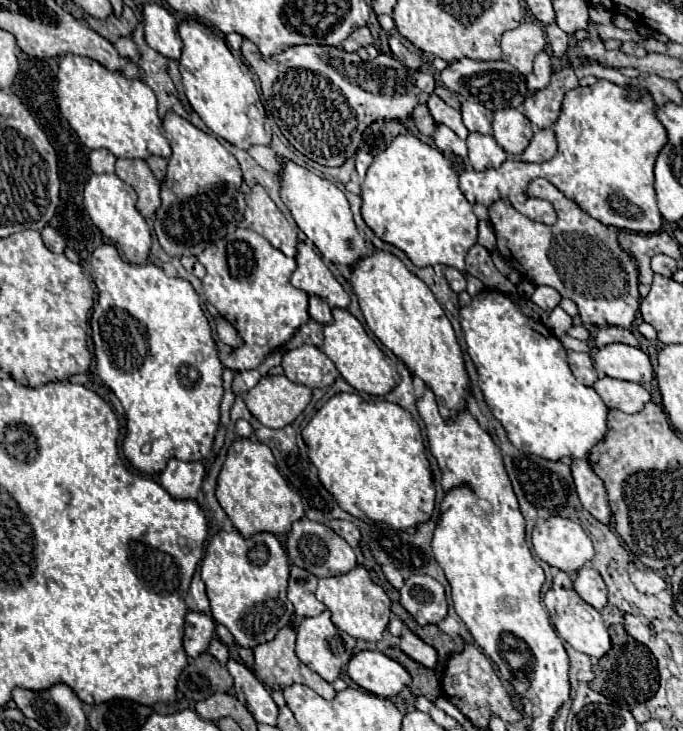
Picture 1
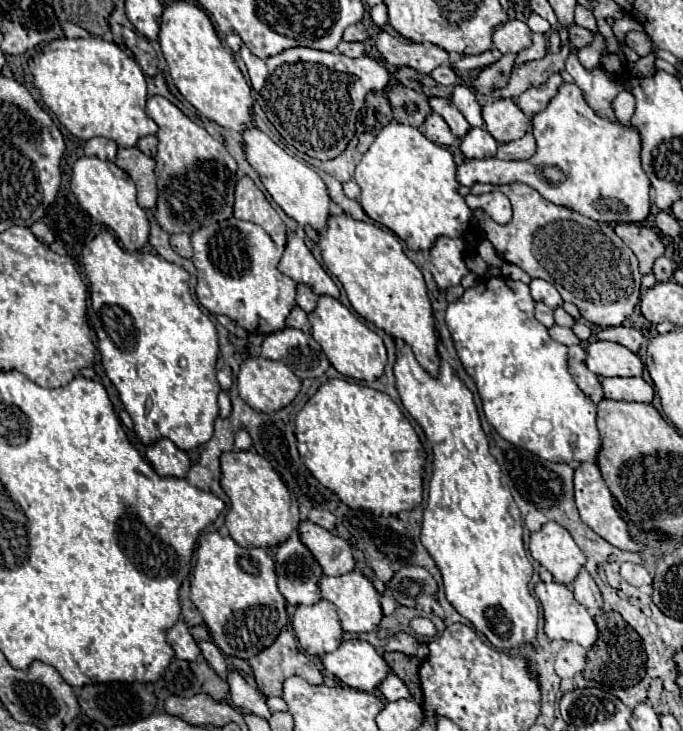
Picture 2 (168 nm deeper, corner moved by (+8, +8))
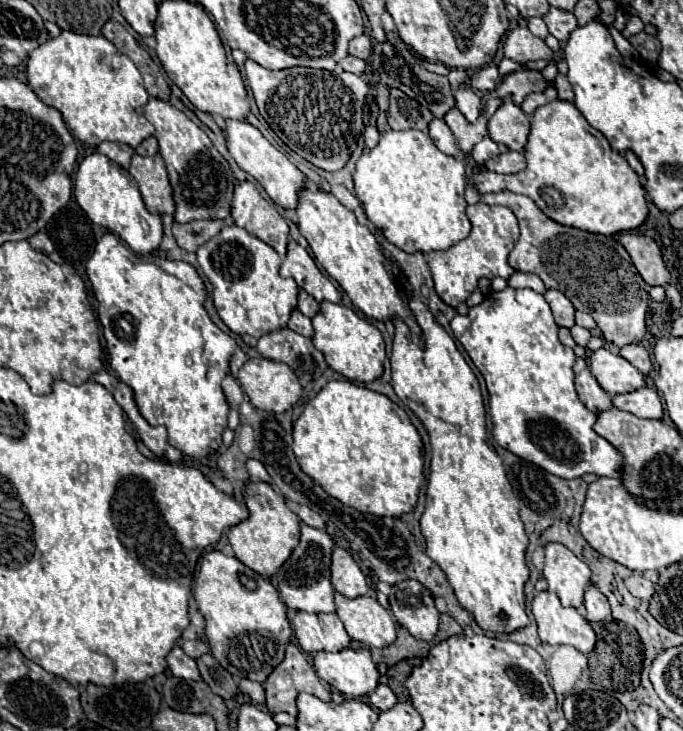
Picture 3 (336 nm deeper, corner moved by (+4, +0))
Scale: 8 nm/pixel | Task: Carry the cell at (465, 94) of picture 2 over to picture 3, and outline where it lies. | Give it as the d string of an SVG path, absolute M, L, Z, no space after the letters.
M463 86L463 88L457 88L457 90L455 90L455 98L457 98L457 108L459 108L459 112L461 112L469 122L475 122L475 120L479 118L479 114L481 114L481 100L479 100L479 96L477 96L471 88Z

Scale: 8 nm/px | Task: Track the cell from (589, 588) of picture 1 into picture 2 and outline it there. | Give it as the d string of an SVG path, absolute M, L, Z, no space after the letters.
M583 568L577 576L577 580L573 582L573 592L579 604L583 604L589 610L597 610L603 606L603 596L595 584L595 580L591 578L591 574Z

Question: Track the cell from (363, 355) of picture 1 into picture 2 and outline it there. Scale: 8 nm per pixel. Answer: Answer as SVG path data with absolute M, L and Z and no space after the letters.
M319 296L317 308L309 314L311 334L321 344L323 352L327 354L331 366L347 378L373 382L383 376L383 368L387 362L385 344L379 334L375 334L365 322L361 322L349 308L345 308L337 298Z

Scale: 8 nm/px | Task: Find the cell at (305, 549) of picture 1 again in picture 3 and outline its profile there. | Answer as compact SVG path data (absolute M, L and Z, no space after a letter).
M335 546L331 554L331 584L339 594L347 598L355 598L369 592L367 580L359 570L357 562L347 550L339 546Z

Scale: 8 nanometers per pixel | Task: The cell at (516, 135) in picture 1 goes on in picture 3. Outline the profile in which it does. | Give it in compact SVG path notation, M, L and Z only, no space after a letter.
M513 102L499 106L499 110L489 118L489 136L505 150L521 152L527 144L529 130L529 118Z

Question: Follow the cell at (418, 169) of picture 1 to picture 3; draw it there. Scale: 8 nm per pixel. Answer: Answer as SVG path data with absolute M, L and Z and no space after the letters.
M385 132L373 150L363 150L353 182L367 218L389 242L409 254L447 250L471 232L463 198L467 182L465 164L437 150L425 132Z

